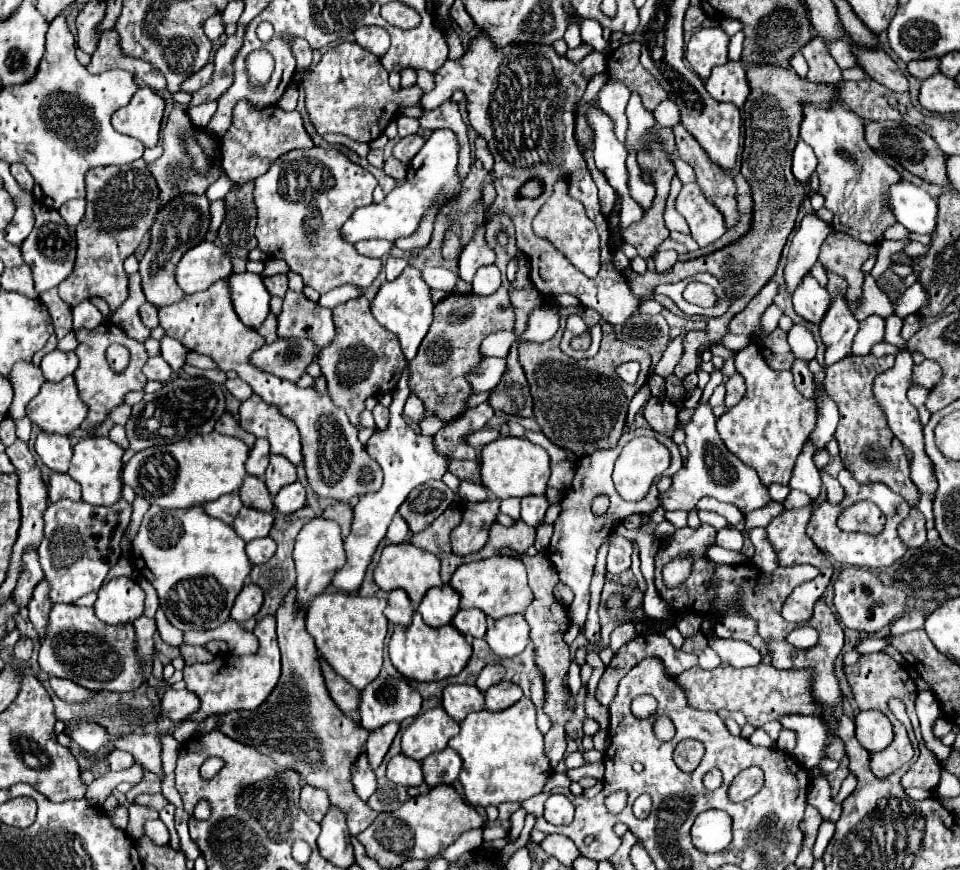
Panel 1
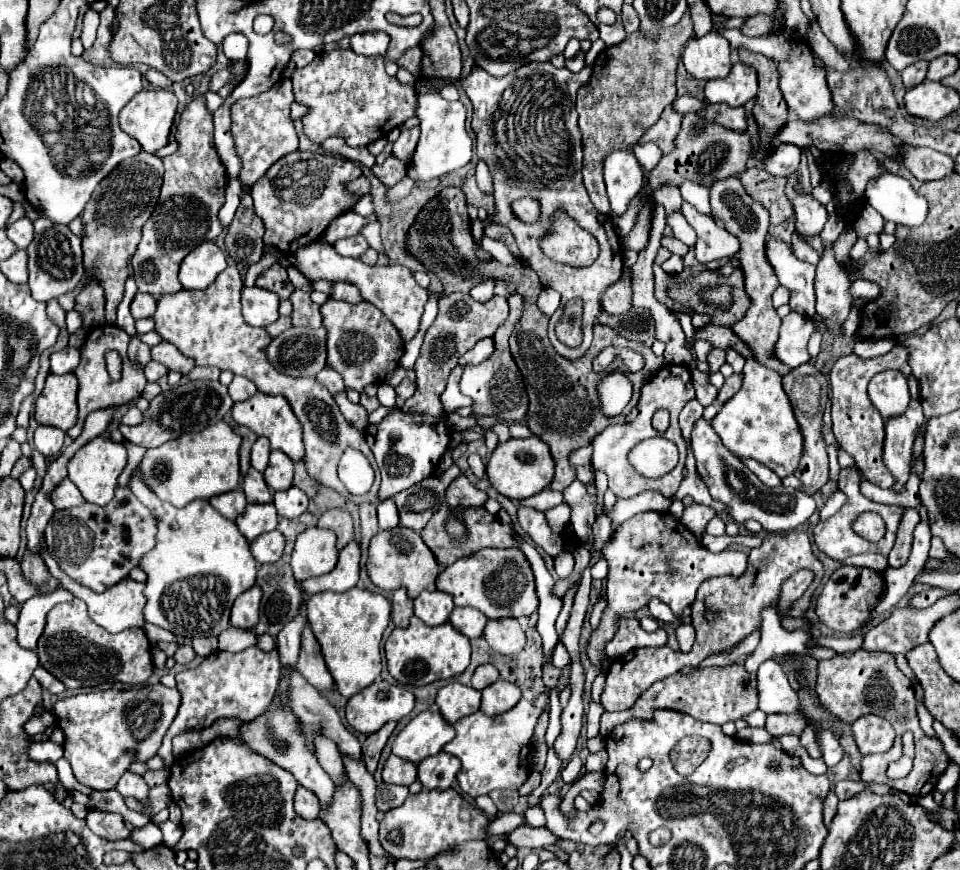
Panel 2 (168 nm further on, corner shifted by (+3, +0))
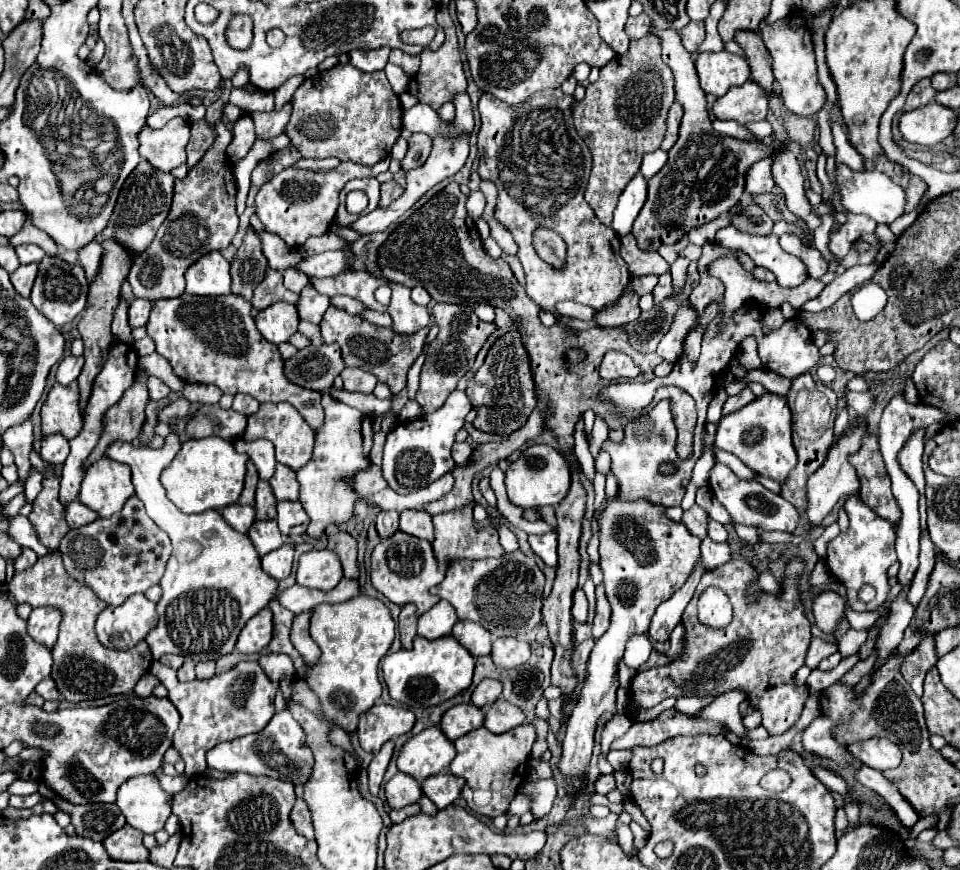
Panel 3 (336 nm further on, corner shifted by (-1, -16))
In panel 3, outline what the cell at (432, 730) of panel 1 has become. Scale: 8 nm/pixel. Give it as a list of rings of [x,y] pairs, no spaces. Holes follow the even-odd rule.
[[[433,726],[403,744],[397,768],[417,782],[423,782],[433,774],[445,772],[455,758],[455,752],[455,744],[441,732],[441,728]]]

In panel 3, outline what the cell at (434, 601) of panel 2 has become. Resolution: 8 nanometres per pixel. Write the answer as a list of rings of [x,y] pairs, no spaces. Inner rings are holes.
[[[439,600],[439,604],[435,604],[429,612],[419,616],[419,636],[427,640],[447,636],[451,634],[451,628],[455,622],[457,622],[455,608],[449,602]]]

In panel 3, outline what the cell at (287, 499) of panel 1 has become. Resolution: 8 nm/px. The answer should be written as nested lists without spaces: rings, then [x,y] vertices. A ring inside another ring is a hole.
[[[279,502],[277,522],[279,522],[279,530],[285,536],[301,536],[309,526],[309,516],[299,502]]]

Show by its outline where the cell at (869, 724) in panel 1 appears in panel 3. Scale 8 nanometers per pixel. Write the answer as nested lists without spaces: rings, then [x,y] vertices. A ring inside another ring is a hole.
[[[869,738],[861,740],[849,746],[849,752],[859,758],[865,766],[875,768],[875,770],[889,770],[897,768],[901,764],[901,750],[897,744],[885,738]]]

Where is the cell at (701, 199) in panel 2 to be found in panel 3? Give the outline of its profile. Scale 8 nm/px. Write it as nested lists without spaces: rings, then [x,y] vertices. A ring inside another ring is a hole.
[[[725,226],[717,230],[715,242],[725,248],[737,248],[749,254],[749,258],[757,266],[771,270],[777,278],[777,284],[781,284],[783,288],[801,286],[809,278],[805,264],[797,256],[785,252],[779,246],[779,240],[775,234],[749,236],[749,234],[741,234],[733,226]]]

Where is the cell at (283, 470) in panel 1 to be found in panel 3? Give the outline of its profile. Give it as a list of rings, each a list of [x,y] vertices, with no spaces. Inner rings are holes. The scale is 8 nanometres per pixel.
[[[277,464],[277,470],[273,474],[273,478],[269,480],[275,498],[281,500],[297,500],[299,498],[299,484],[295,478],[295,472],[289,466],[281,466]]]

